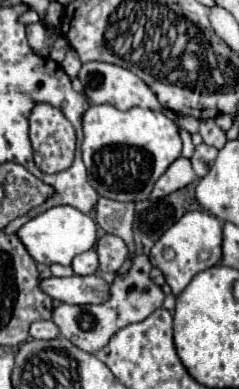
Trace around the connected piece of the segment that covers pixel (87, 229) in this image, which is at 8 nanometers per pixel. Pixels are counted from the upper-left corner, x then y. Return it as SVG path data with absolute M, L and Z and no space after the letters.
M61 205L61 207L53 207L45 213L37 215L35 219L31 219L27 225L23 225L17 231L17 235L21 237L23 245L27 247L27 251L31 253L31 257L37 263L43 263L43 265L53 265L53 263L71 265L73 257L77 257L83 251L93 249L93 245L97 241L97 225L89 215L77 211L69 205Z

